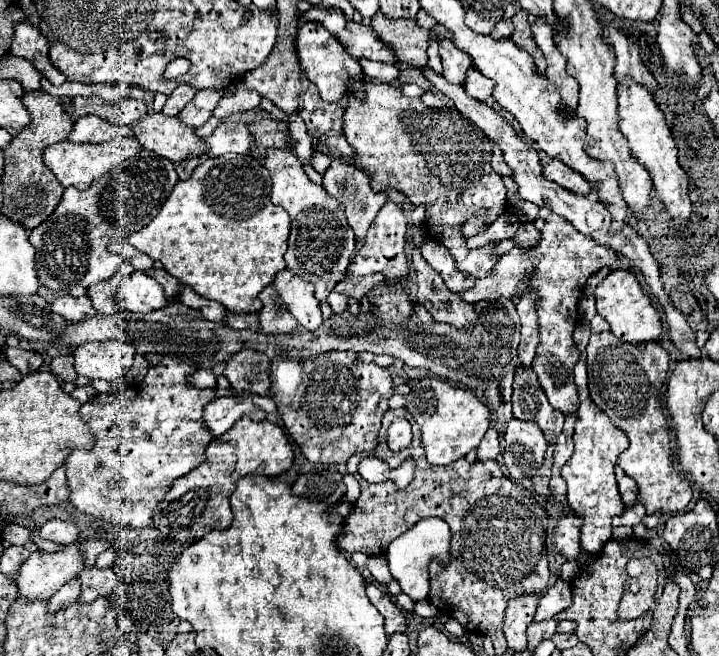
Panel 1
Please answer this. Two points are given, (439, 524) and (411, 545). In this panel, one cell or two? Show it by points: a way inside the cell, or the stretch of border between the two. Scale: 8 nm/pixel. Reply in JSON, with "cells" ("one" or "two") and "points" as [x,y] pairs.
{"cells":"one","points":[[424,532]]}

